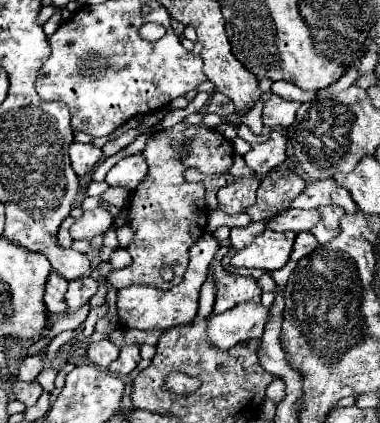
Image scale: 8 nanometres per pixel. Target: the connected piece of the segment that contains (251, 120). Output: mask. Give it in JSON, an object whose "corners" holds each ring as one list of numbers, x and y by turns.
{"corners":[[258,101,253,109,245,115,240,116,237,113,233,113,233,115,222,118,227,122,246,124,255,135,260,135,264,127,261,118,263,104,263,101]]}

